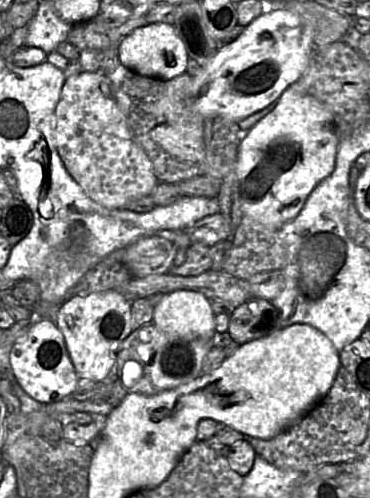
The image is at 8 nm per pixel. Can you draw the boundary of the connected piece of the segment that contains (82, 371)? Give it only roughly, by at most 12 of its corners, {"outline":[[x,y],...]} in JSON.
{"outline":[[116,290],[67,298],[54,323],[78,378],[107,377],[133,331]]}

